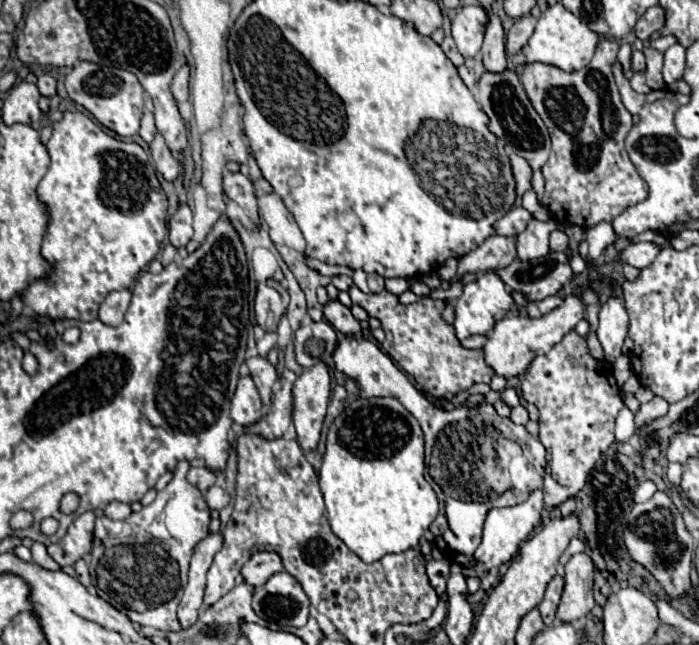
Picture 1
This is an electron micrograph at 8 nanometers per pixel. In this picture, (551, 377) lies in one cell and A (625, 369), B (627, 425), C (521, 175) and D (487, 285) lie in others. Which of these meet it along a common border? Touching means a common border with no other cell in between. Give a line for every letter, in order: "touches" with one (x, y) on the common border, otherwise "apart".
A: touches (615, 377)
B: touches (614, 423)
C: apart
D: apart

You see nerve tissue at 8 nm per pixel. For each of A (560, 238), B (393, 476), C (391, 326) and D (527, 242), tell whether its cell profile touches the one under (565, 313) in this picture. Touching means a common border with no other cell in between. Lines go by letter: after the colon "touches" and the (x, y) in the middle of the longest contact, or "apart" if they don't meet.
A: apart
B: apart
C: touches (487, 362)
D: apart

